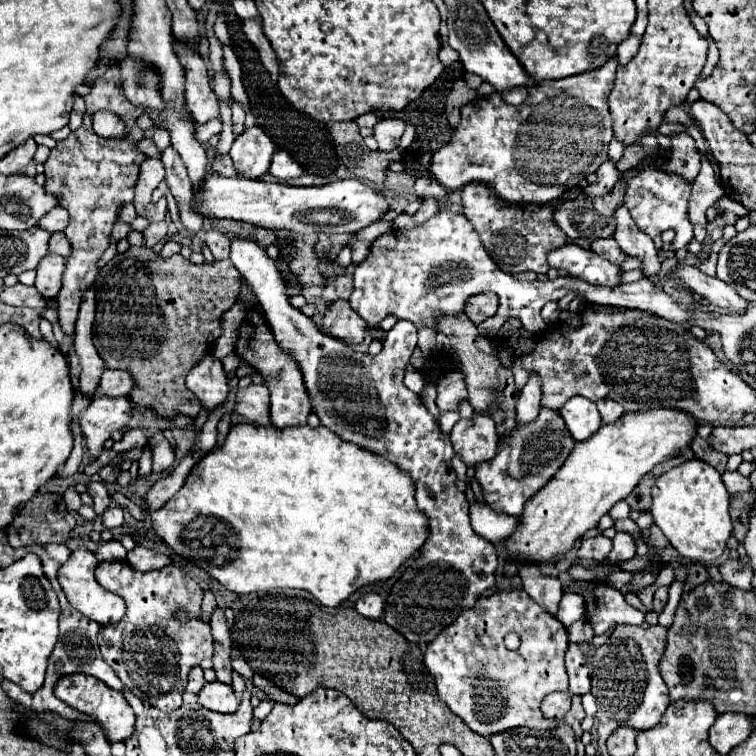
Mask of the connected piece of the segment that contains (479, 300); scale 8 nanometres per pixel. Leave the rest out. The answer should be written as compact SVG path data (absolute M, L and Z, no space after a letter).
M480 293L472 299L468 299L468 303L466 303L466 315L468 315L468 319L472 319L474 325L480 325L482 321L494 317L496 309L498 309L498 299L492 293Z

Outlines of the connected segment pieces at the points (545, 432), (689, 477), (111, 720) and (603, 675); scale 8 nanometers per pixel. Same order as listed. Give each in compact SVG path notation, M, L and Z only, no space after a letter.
M540 409L540 415L534 423L530 423L528 427L516 427L514 435L500 439L498 455L492 461L476 465L476 481L482 487L484 501L498 511L520 517L524 503L552 479L552 475L560 469L560 465L574 449L574 443L576 441L572 439L572 435L568 435L560 413Z
M700 459L684 461L682 465L660 475L652 487L652 515L672 547L692 561L712 563L724 549L732 535L732 521L728 515L730 493L726 491L720 473Z
M72 673L72 675L64 675L58 679L54 693L58 699L62 699L64 703L68 703L70 707L74 707L80 713L90 715L92 719L96 719L106 737L114 743L114 741L124 741L134 733L134 711L128 705L128 701L124 699L122 693L106 687L104 683L100 683L100 679L92 677L92 675L80 675L80 673Z
M618 625L612 637L596 649L592 659L592 695L598 705L598 745L602 755L606 751L606 739L618 727L632 727L636 731L650 729L662 719L670 705L668 687L658 671L658 663L666 647L666 635L668 629L658 625L648 629Z

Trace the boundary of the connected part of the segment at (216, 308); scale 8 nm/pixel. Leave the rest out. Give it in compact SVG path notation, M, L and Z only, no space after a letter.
M136 247L136 255L122 255L108 261L96 277L96 321L94 321L94 345L98 355L104 359L108 369L124 369L134 377L134 389L130 399L146 409L154 409L164 419L174 419L176 415L198 417L200 403L184 385L188 371L198 363L208 351L214 349L216 339L222 335L220 321L224 313L236 303L240 293L238 271L226 259L214 265L194 265L188 259L176 255L158 257L152 249Z

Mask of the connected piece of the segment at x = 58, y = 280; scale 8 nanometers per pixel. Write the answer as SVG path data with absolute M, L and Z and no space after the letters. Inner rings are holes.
M48 253L40 265L38 265L38 277L36 277L36 289L40 291L40 295L44 299L54 299L62 287L62 273L64 273L64 263L66 259L56 255L56 253Z

